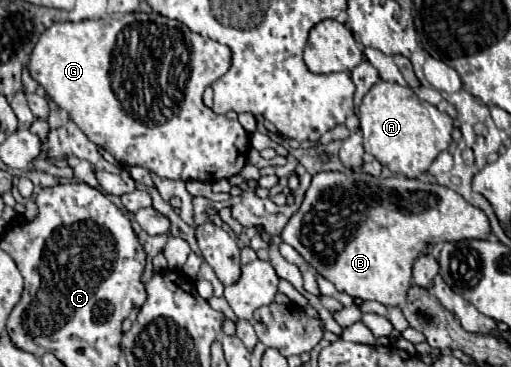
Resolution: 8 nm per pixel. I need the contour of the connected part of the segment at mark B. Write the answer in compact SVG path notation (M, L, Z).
M317 173L313 175L311 187L299 211L289 219L281 239L289 243L299 255L327 281L331 281L339 291L359 297L363 301L379 301L385 307L397 307L405 303L405 295L411 281L411 267L417 255L429 243L441 241L463 241L463 239L487 239L491 235L491 225L487 215L467 203L457 191L425 183L421 179L407 179L395 175L389 179L373 177L369 173Z

